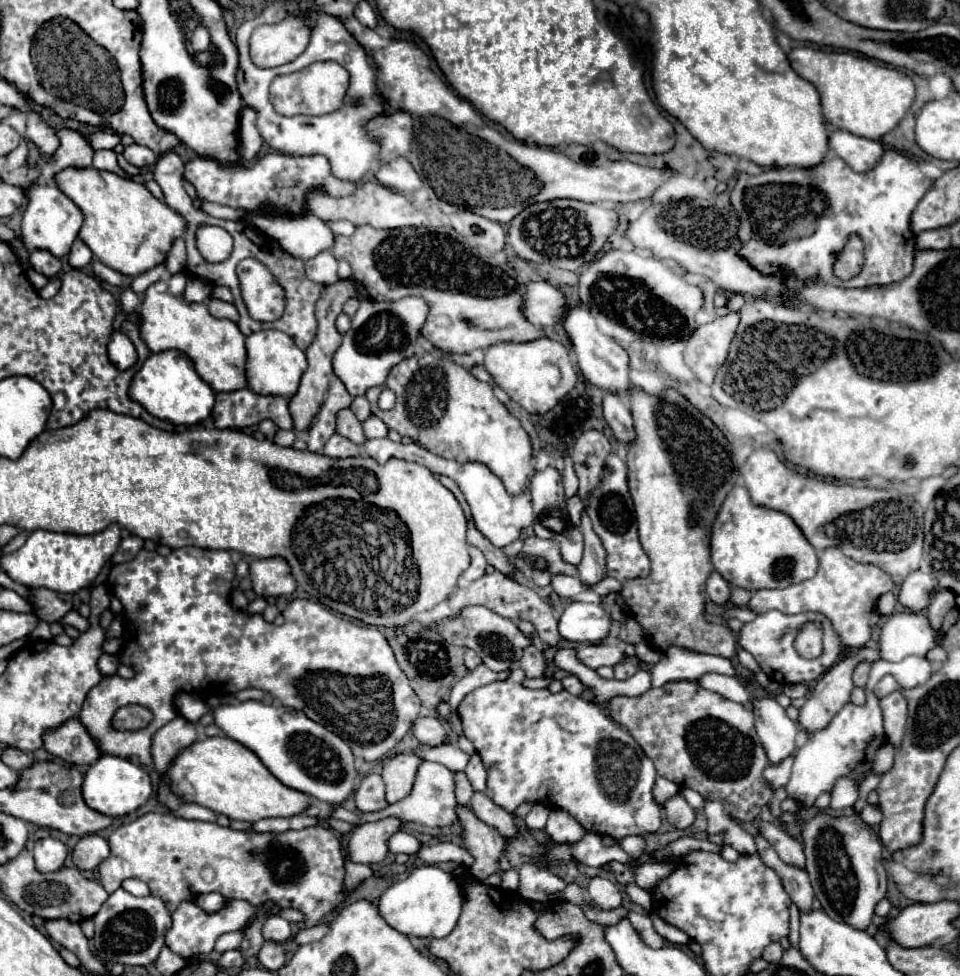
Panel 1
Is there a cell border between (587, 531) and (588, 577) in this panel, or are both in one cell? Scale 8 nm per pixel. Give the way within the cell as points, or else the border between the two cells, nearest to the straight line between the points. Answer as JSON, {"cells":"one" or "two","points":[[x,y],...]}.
{"cells":"one","points":[[588,554]]}

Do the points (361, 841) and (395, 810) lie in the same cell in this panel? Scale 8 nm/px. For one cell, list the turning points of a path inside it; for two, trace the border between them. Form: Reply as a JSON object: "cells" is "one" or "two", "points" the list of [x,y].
{"cells":"two","points":[[357,825],[367,822],[379,821],[380,819],[387,819],[388,817],[395,817],[396,819],[399,819],[403,824]]}

